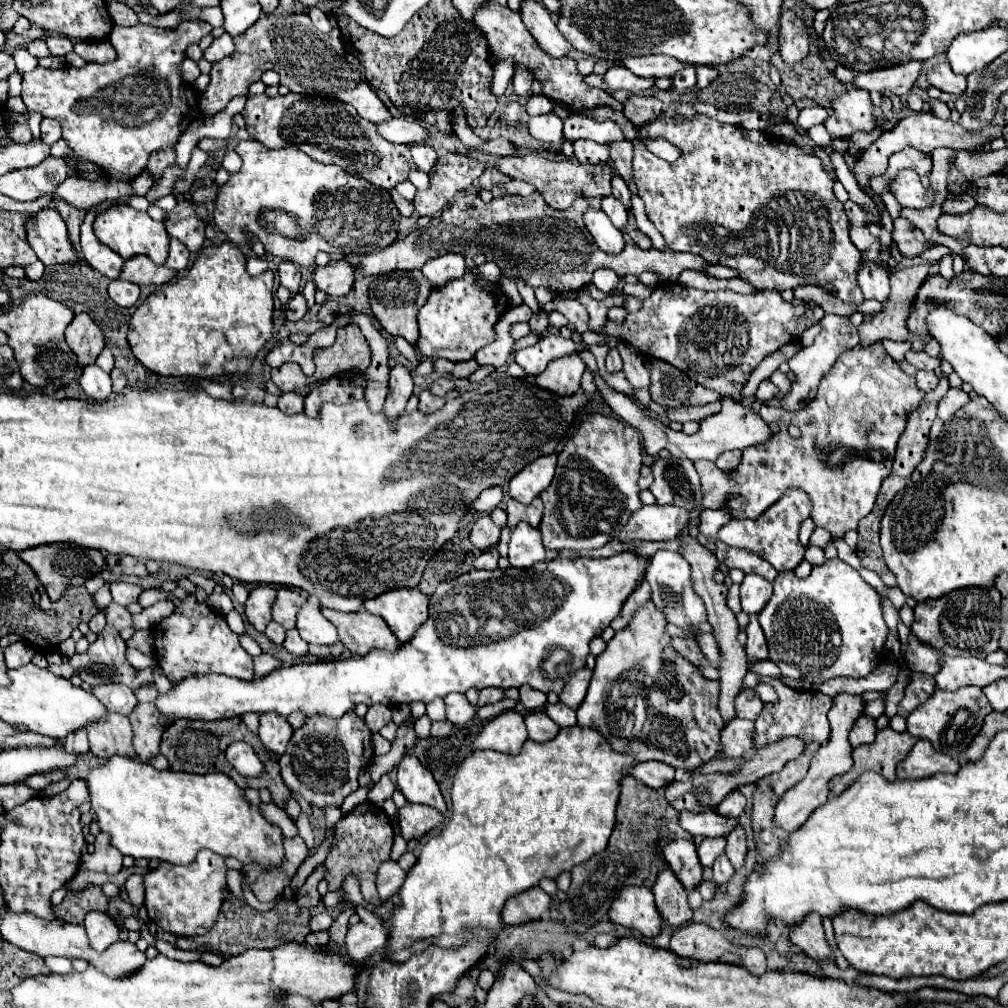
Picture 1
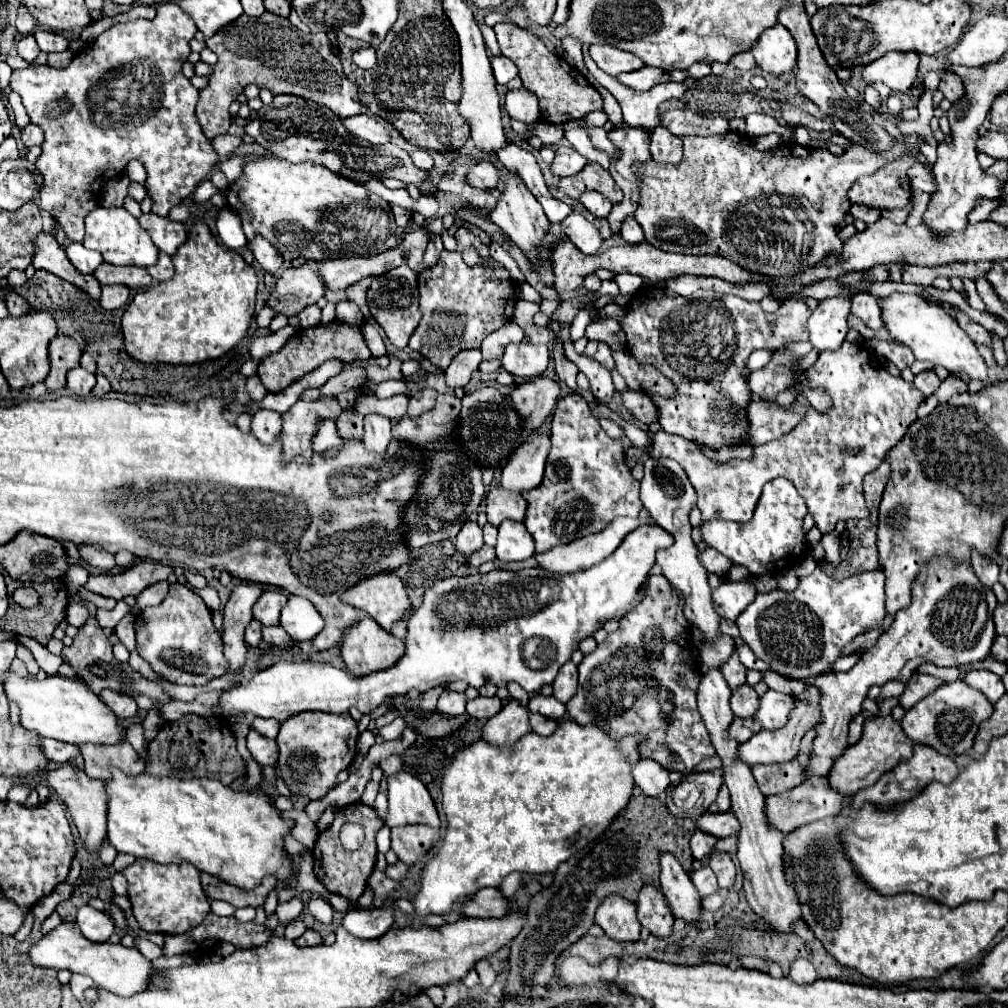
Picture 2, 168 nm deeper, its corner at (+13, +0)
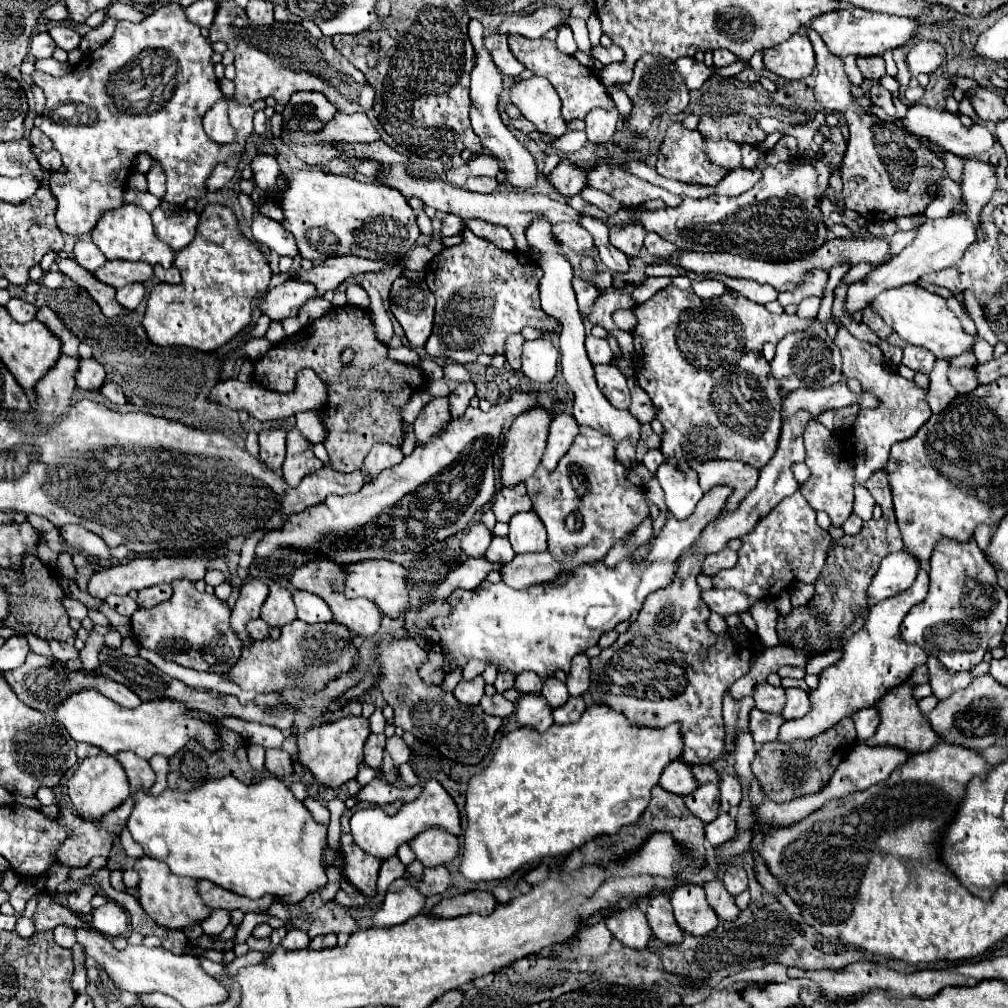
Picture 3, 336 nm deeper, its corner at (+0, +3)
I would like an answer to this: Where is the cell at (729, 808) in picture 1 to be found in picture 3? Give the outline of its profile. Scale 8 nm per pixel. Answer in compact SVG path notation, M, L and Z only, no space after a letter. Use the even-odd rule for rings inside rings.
M722 776L720 778L720 810L730 812L742 800L740 780L736 776Z

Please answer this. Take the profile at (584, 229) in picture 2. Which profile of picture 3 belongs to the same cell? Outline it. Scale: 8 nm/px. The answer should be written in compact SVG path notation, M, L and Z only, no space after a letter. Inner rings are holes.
M560 222L560 224L554 224L552 230L556 232L556 240L560 240L562 244L568 244L576 252L586 252L594 248L592 234L576 222Z

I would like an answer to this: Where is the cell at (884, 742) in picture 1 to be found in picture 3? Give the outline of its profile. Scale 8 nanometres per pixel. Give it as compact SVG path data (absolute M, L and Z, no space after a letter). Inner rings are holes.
M904 682L894 692L888 692L880 700L880 726L876 734L870 740L866 740L866 744L868 746L892 746L908 754L920 754L920 752L928 752L938 740L940 738L930 730L928 718L920 714L916 700L912 698L912 686Z

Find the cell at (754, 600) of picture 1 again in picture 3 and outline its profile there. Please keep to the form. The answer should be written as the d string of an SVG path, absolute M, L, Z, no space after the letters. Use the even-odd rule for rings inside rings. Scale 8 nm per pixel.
M712 588L702 592L702 598L706 600L706 604L710 606L712 612L718 612L722 616L730 616L730 614L740 614L740 612L748 612L750 610L750 596L744 592L738 592L734 588Z

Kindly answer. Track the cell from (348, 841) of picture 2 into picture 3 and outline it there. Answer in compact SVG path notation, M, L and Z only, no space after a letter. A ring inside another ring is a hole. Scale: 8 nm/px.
M428 780L422 786L422 794L412 800L410 804L404 804L396 816L386 815L380 807L358 810L352 818L350 818L350 828L352 828L352 838L358 844L358 848L362 848L368 854L380 856L382 860L386 860L388 856L396 854L396 848L408 840L412 840L414 836L418 836L420 832L424 832L426 828L444 828L452 834L460 834L460 814L458 808L454 804L454 800L450 798L450 794L436 782L436 780Z

